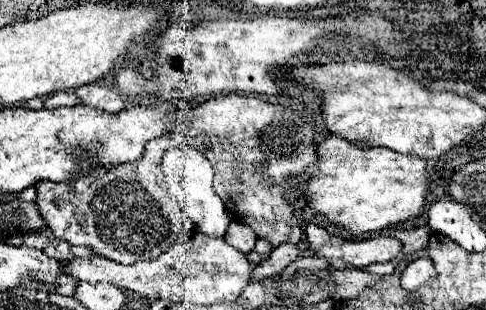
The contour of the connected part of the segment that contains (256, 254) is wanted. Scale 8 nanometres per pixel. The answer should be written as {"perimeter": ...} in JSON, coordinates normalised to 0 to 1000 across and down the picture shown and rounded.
{"perimeter":[[[535,771],[531,784],[527,784],[527,797],[510,816],[510,835],[514,842],[527,842],[527,848],[535,848],[535,842],[543,842],[556,816],[560,816],[560,803],[564,803],[564,790],[556,790],[556,777],[543,777],[543,771]]]}

